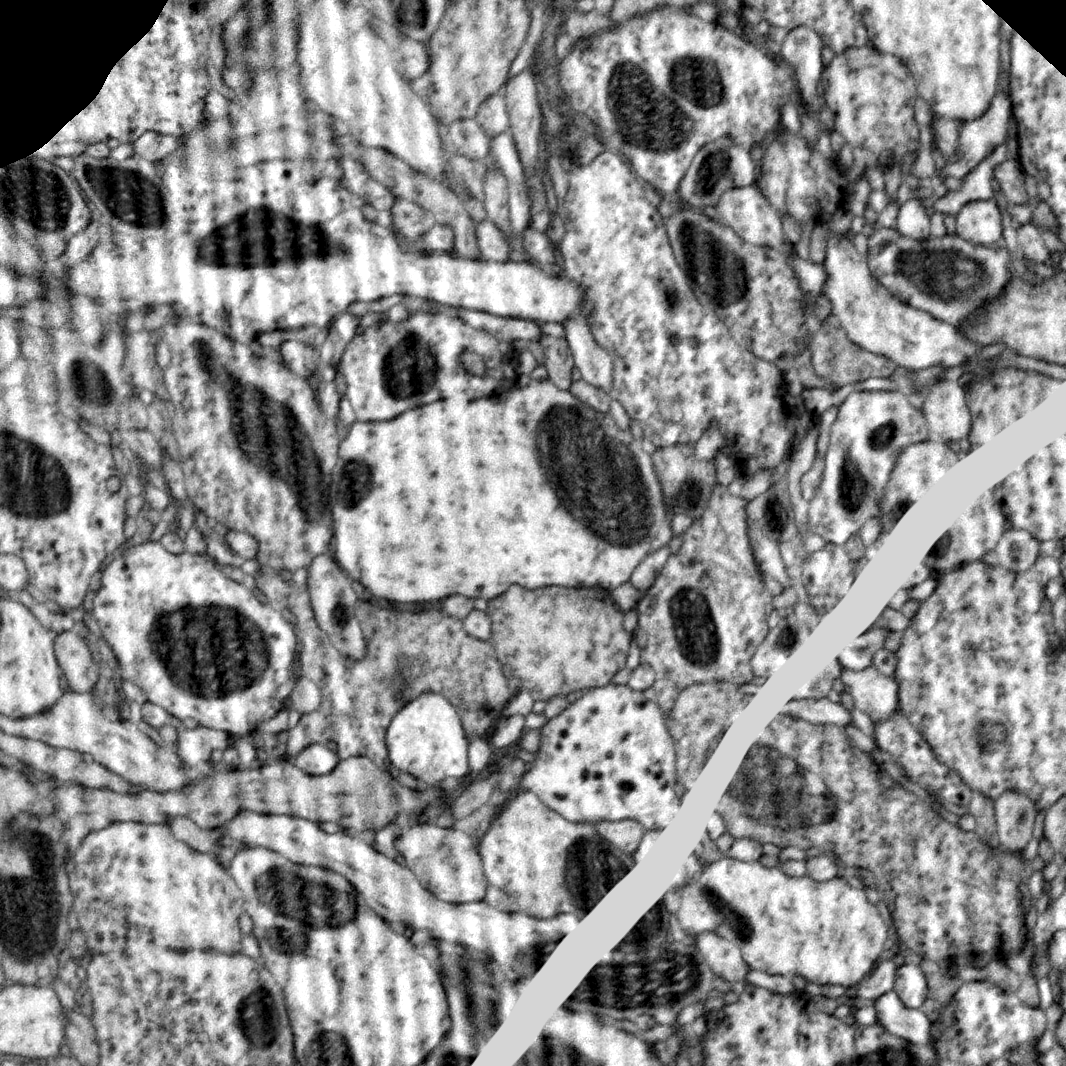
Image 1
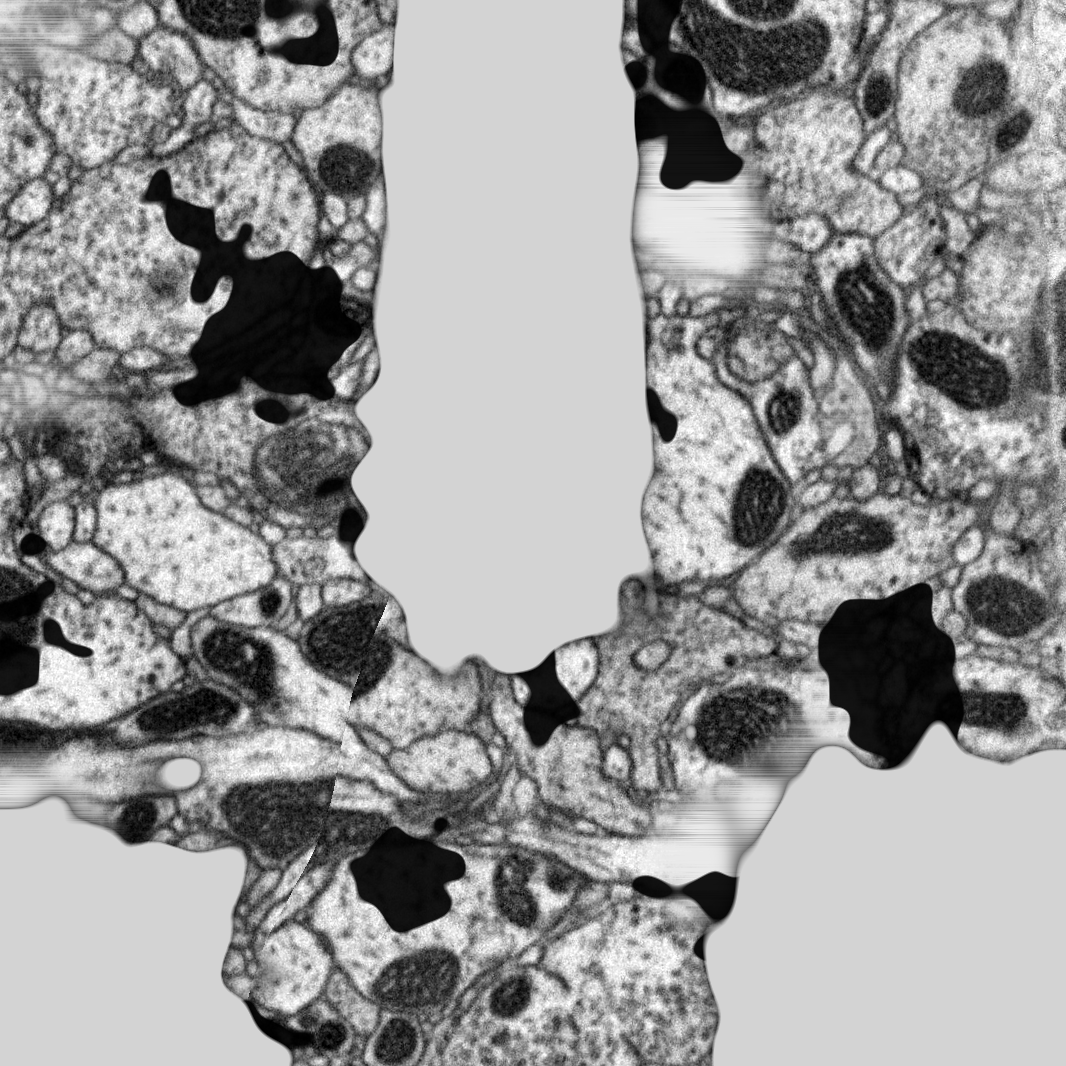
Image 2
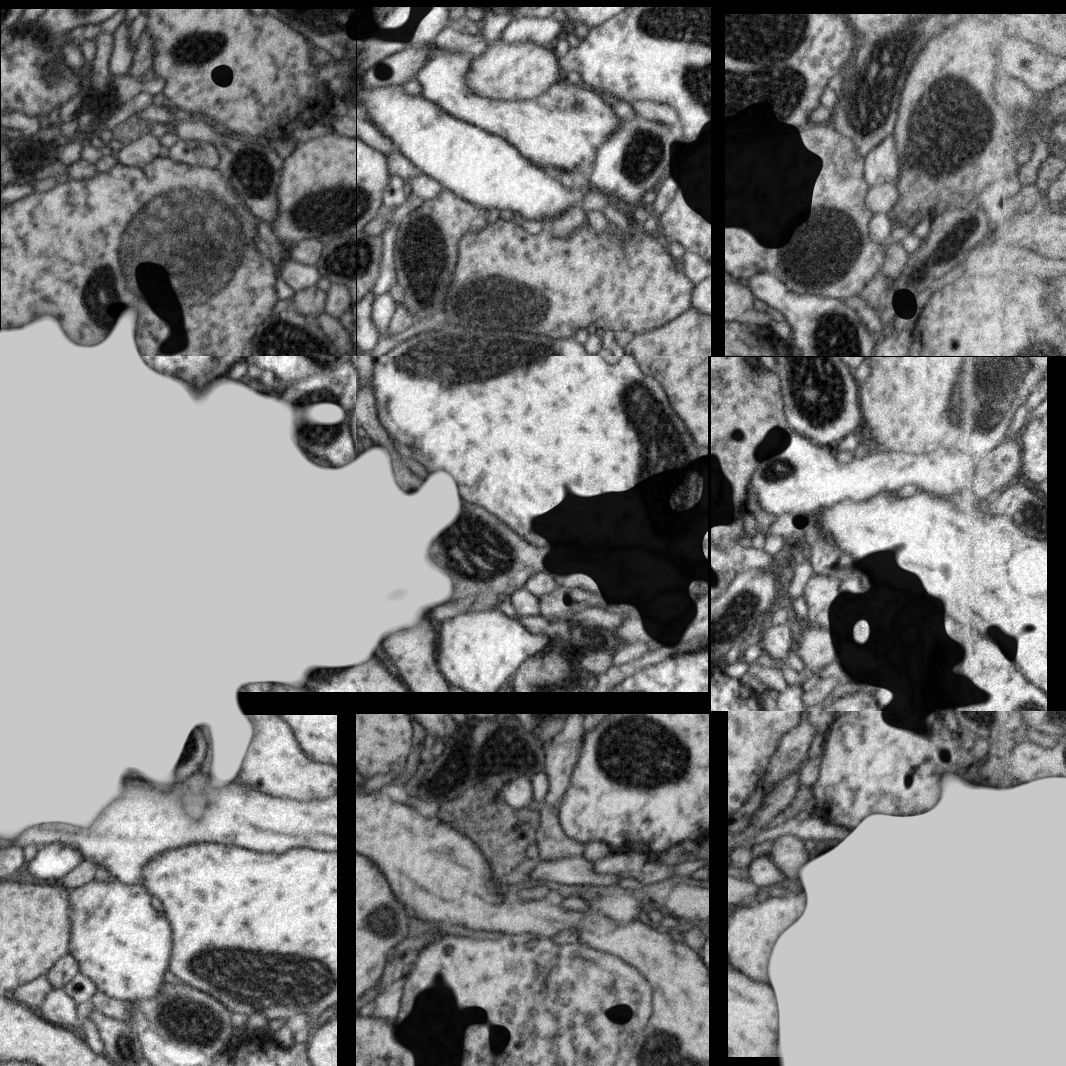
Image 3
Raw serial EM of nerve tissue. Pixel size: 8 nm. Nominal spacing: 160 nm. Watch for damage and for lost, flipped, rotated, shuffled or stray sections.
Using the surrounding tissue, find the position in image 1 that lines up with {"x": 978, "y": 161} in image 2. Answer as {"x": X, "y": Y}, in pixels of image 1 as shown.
{"x": 409, "y": 60}

